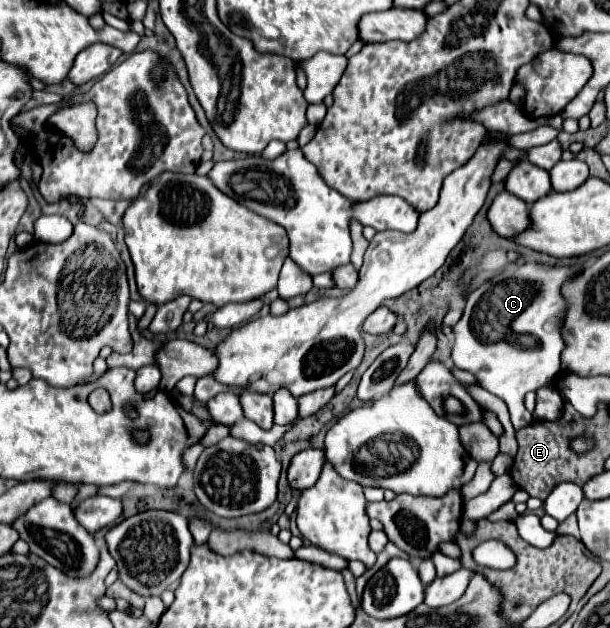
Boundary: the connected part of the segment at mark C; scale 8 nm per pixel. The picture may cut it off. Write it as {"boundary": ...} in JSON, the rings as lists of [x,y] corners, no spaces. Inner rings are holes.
{"boundary":[[[541,262],[511,264],[467,296],[463,316],[453,326],[455,350],[451,358],[455,366],[473,374],[481,388],[507,404],[515,430],[531,424],[525,394],[553,384],[561,374],[559,356],[565,348],[561,324],[567,310],[561,288],[581,270],[579,266],[547,266]],[[555,316],[557,330],[545,330]]]}

